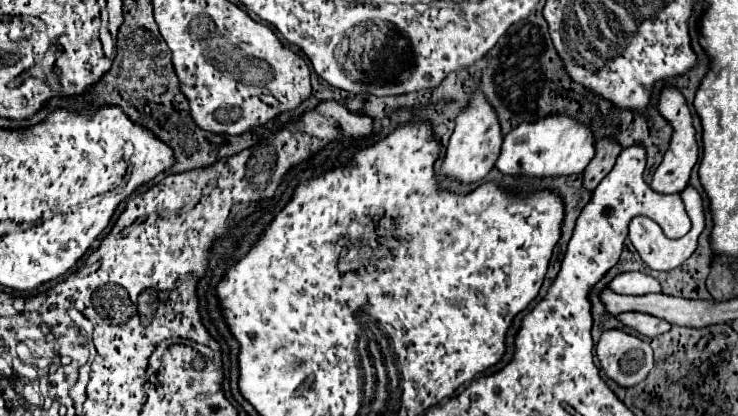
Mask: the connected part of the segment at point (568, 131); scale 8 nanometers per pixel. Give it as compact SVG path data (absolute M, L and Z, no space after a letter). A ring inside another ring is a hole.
M547 115L537 123L521 123L503 139L497 167L507 175L529 177L561 177L581 173L595 155L595 137L585 123L569 119L569 115Z

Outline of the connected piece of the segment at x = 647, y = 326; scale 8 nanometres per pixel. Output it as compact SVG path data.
M621 313L617 315L627 327L635 329L637 333L645 335L645 337L657 337L661 333L667 333L671 329L671 325L665 319L647 315L647 313Z

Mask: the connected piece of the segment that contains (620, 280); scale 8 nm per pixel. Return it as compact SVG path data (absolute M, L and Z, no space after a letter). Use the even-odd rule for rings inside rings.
M633 271L617 275L611 281L609 289L619 295L647 295L647 293L661 293L661 283L657 283L653 275Z

